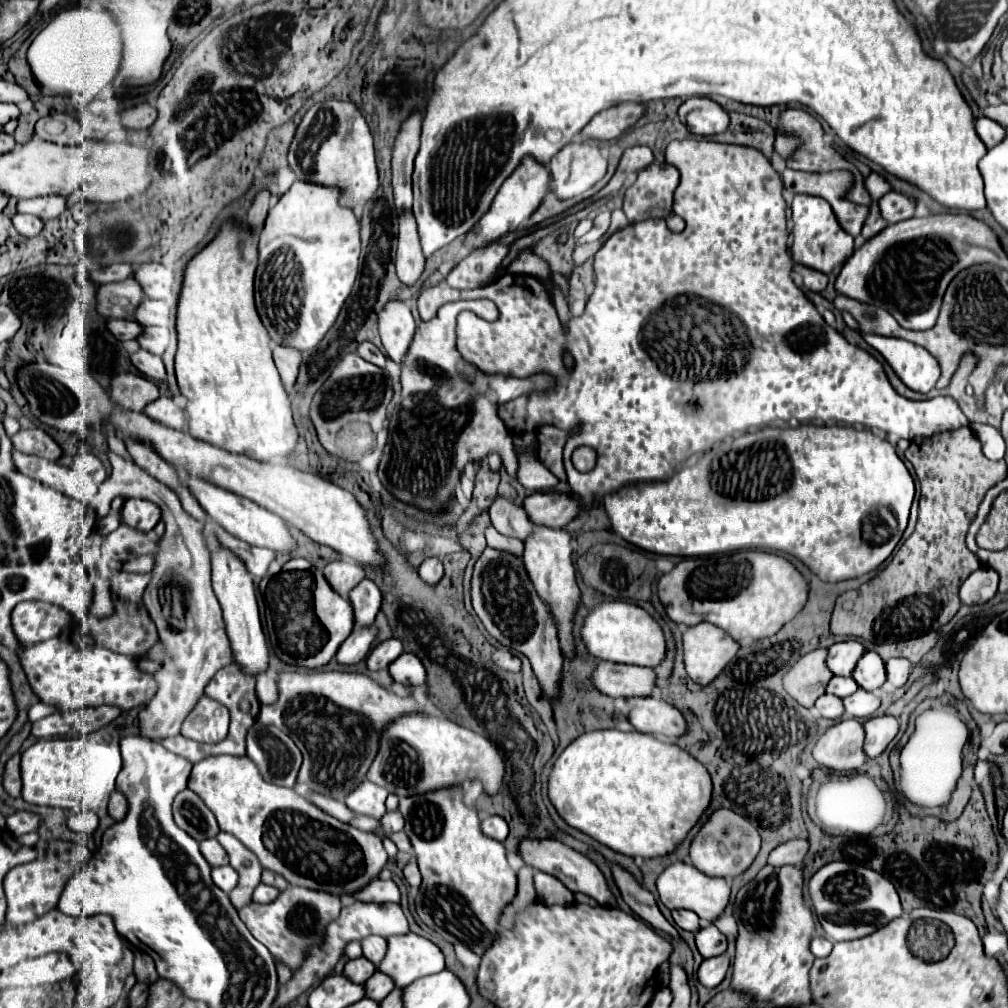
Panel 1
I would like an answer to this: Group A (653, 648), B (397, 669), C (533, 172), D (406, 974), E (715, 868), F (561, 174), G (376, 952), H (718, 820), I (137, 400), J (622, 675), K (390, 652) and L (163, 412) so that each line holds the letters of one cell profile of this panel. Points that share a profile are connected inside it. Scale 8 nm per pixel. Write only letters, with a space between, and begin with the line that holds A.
A
B
C
D
E H
F
G
I
J
K
L

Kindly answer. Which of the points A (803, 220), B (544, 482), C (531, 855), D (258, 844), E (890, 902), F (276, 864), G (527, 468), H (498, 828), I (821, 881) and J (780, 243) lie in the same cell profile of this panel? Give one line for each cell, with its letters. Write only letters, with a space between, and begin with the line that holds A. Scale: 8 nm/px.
A
B G
C
D F
E I
H
J

